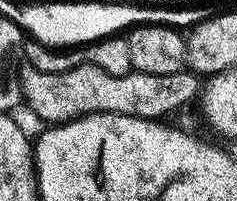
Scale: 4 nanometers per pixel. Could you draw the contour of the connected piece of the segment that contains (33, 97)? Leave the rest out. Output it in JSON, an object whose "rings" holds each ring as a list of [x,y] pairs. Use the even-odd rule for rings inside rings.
{"rings":[[[84,63],[62,73],[42,73],[25,66],[22,71],[23,102],[48,125],[68,123],[83,115],[118,113],[126,117],[163,120],[164,115],[184,107],[202,91],[202,79],[189,69],[178,73],[142,73],[133,69],[128,75],[106,73],[94,65]],[[201,83],[201,85],[200,85]]]}

